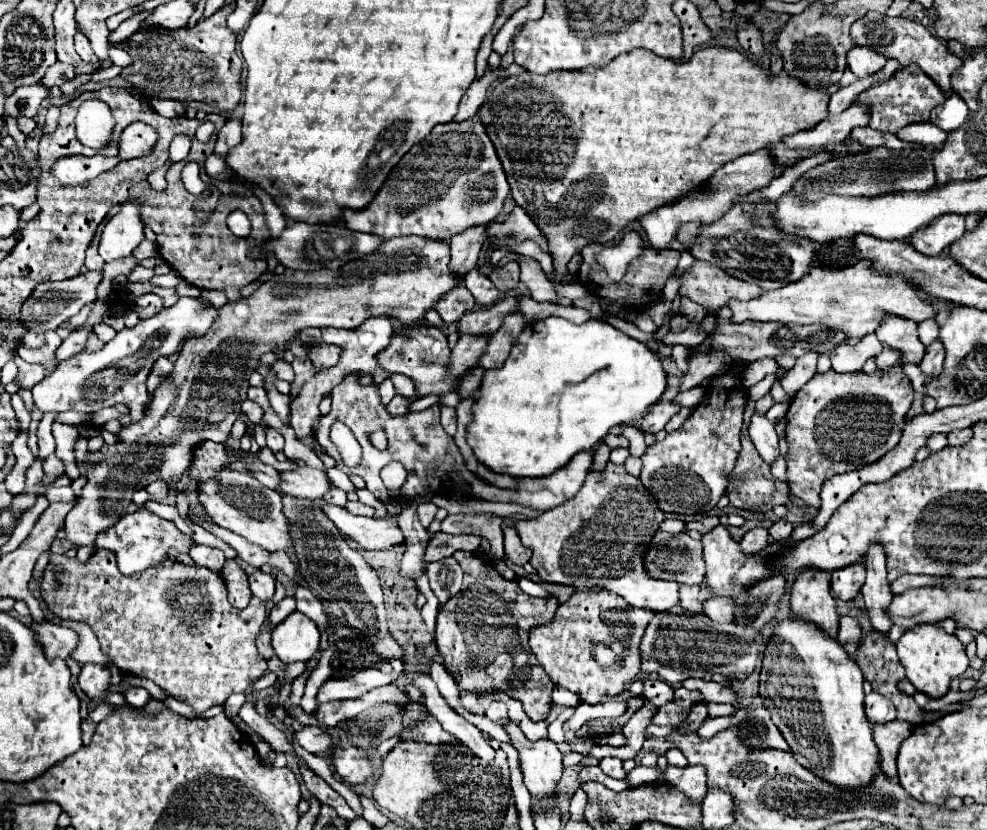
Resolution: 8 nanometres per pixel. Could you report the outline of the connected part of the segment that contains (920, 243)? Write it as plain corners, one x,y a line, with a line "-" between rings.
948,213
948,215
942,215
938,219
934,219
926,229
916,231
910,237
910,243
916,251
920,251
928,257
936,257
948,245
958,241
964,233
966,233
966,227
964,227
962,215

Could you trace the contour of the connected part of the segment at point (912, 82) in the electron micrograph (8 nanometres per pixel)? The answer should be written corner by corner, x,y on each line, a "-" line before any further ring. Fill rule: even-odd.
912,63
912,65
904,67
904,69
898,69
886,81
880,81
880,83
872,85
870,89
862,91
856,97
854,103
858,103
858,105
862,103
864,107
868,107
868,119
870,119
870,127
872,129
898,133
904,125
928,121
930,119
930,111
938,103
944,103
944,99
946,99
944,91
916,63

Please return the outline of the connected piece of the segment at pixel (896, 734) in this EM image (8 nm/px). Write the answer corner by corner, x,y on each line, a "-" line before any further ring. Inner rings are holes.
894,719
890,723
874,727
874,741
880,751
882,773
888,775
890,779
898,777
898,771
896,771
898,747
900,747
902,739
906,739
910,735
910,731
912,731
912,723
900,721
900,719

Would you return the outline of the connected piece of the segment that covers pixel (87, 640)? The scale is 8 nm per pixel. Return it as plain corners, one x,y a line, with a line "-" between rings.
47,610
46,617
49,622
63,627
70,627
80,635
80,643
72,651
72,659
76,659
80,663
110,663
110,659
106,659
106,655
102,655
100,643
98,643
96,635
90,631
90,627
86,627
84,623
78,621
61,620
49,610

